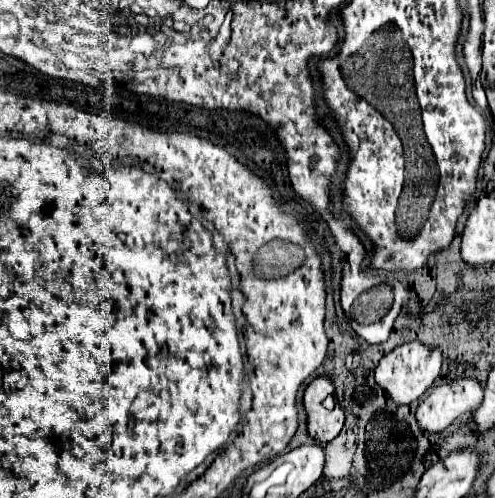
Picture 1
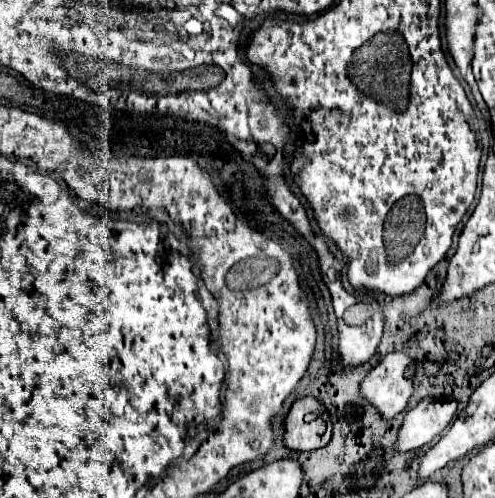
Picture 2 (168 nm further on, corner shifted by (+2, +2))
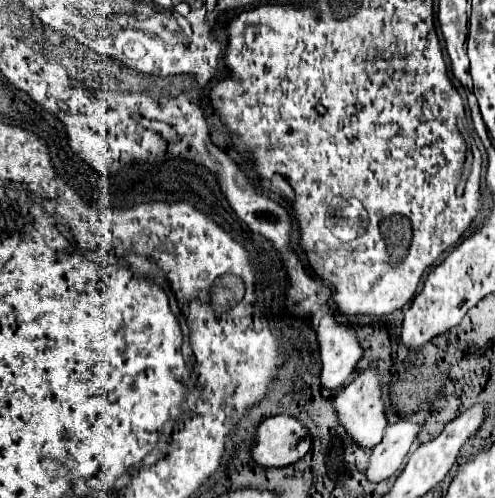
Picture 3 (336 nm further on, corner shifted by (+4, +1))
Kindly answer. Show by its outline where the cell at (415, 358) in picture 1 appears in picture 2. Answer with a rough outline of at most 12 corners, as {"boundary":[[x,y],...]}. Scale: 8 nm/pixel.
{"boundary":[[391,352],[359,394],[393,420],[413,392],[415,360]]}

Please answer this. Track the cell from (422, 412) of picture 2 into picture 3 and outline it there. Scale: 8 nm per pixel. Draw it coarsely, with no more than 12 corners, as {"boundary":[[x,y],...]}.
{"boundary":[[401,419],[373,447],[367,477],[397,473],[421,425]]}

